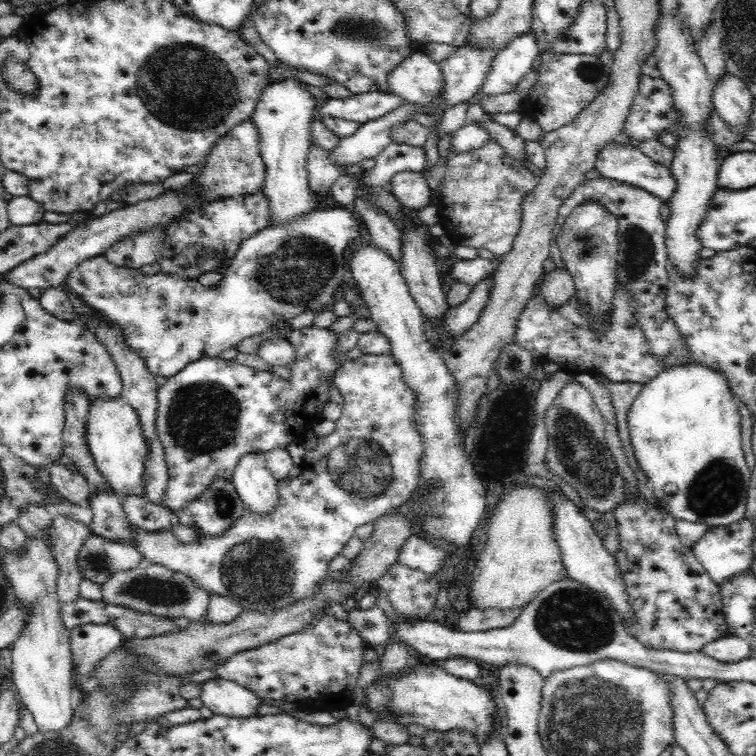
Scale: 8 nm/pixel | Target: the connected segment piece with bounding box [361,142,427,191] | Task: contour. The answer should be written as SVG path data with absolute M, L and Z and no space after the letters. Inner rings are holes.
M394 142L382 149L375 161L375 167L366 169L361 178L361 182L374 191L389 188L391 178L399 172L422 173L427 164L424 146Z

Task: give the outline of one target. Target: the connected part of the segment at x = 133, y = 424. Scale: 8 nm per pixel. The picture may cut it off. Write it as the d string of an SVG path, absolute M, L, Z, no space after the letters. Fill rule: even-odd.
M120 396L90 398L86 414L86 445L94 460L94 467L118 494L142 494L142 474L147 458L147 445L134 407Z

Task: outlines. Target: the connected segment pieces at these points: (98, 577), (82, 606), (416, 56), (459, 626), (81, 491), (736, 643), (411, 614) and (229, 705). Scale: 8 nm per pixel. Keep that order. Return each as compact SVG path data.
M92 531L76 552L78 575L100 586L113 574L135 569L141 562L142 555L132 544L108 540Z
M82 598L71 603L62 603L61 617L68 630L72 630L72 628L78 626L78 624L106 624L118 629L124 636L124 639L168 634L168 632L172 632L172 630L176 630L176 628L184 628L189 622L189 620L184 617L180 617L175 621L158 619L156 615L151 615L150 613L136 613L136 611L130 611L128 607L124 609L124 607L108 604L105 601L96 602Z
M420 50L400 60L387 77L394 94L426 109L435 104L442 88L442 73L438 63Z
M472 606L466 612L461 613L456 624L456 630L460 632L476 632L504 628L504 626L510 626L516 620L516 616L520 614L522 609L522 607L516 607L507 611L496 609L482 611Z
M56 462L48 464L45 469L49 474L51 484L63 498L67 498L71 504L89 506L88 496L91 489L82 475L72 471L71 466Z
M727 634L725 637L714 639L712 642L704 644L700 651L706 657L710 657L720 663L732 664L748 657L748 654L752 652L752 647L748 645L748 641Z
M396 561L374 583L387 594L403 620L424 621L434 609L440 586L436 577Z
M220 677L200 682L198 698L202 701L202 706L212 710L213 714L226 716L257 714L254 710L263 701L248 689Z

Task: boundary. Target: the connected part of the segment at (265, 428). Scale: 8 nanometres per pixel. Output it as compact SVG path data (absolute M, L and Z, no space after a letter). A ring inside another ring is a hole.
M320 328L294 329L290 333L290 344L296 349L296 360L291 364L292 378L286 381L276 374L260 372L248 368L235 360L220 357L202 358L187 366L166 380L157 394L156 428L160 441L164 445L169 479L163 504L173 511L184 508L190 498L202 492L214 476L232 478L234 466L247 453L268 453L274 448L286 449L292 442L303 445L307 436L314 437L312 428L322 422L322 406L328 399L328 377L341 367L346 360L335 360L331 353L337 342L337 336Z

